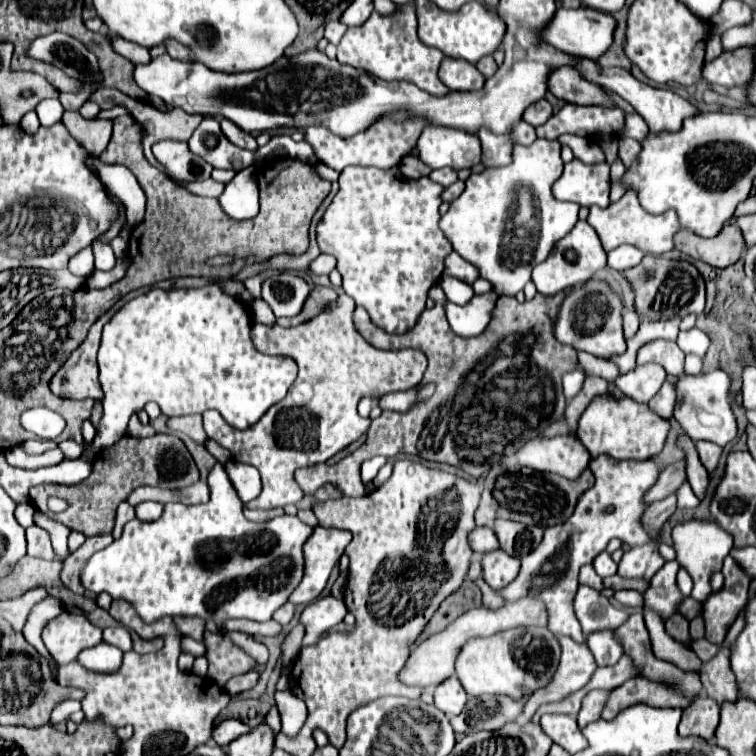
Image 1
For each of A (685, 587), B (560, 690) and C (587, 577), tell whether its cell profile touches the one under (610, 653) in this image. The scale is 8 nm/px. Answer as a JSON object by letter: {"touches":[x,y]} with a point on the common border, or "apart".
{"A":"apart","B":{"touches":[591,653]},"C":"apart"}

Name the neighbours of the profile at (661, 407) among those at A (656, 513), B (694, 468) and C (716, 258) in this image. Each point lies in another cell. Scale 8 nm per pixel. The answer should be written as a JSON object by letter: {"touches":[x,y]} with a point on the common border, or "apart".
{"A":"apart","B":"apart","C":"apart"}

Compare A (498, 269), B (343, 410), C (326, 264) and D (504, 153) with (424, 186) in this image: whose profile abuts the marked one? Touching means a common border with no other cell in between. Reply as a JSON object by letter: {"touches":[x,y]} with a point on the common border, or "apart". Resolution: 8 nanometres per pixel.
{"A":{"touches":[445,233]},"B":{"touches":[349,296]},"C":{"touches":[333,256]},"D":"apart"}

